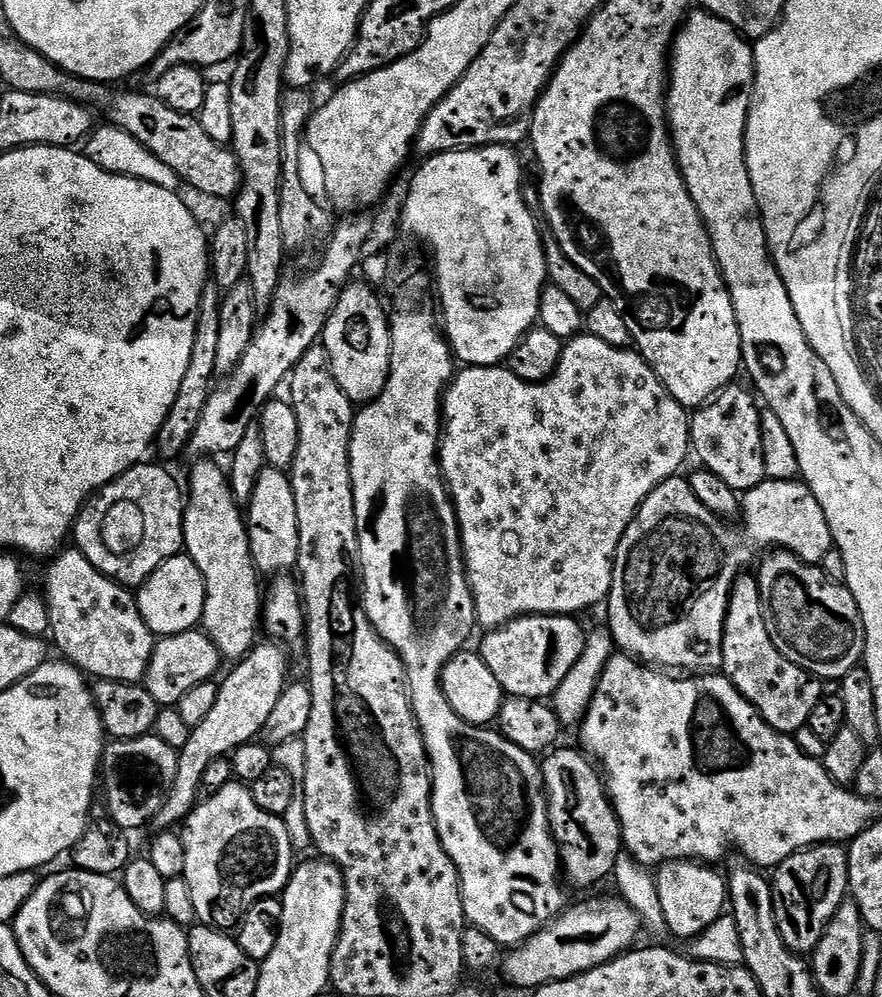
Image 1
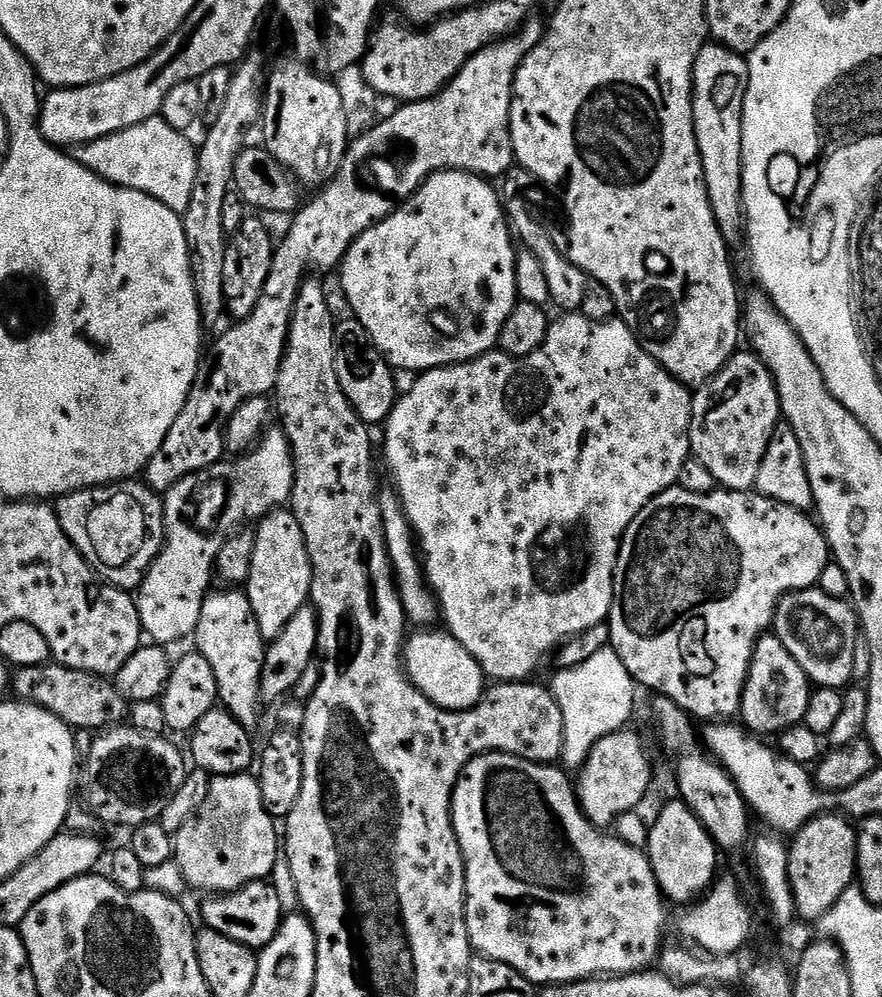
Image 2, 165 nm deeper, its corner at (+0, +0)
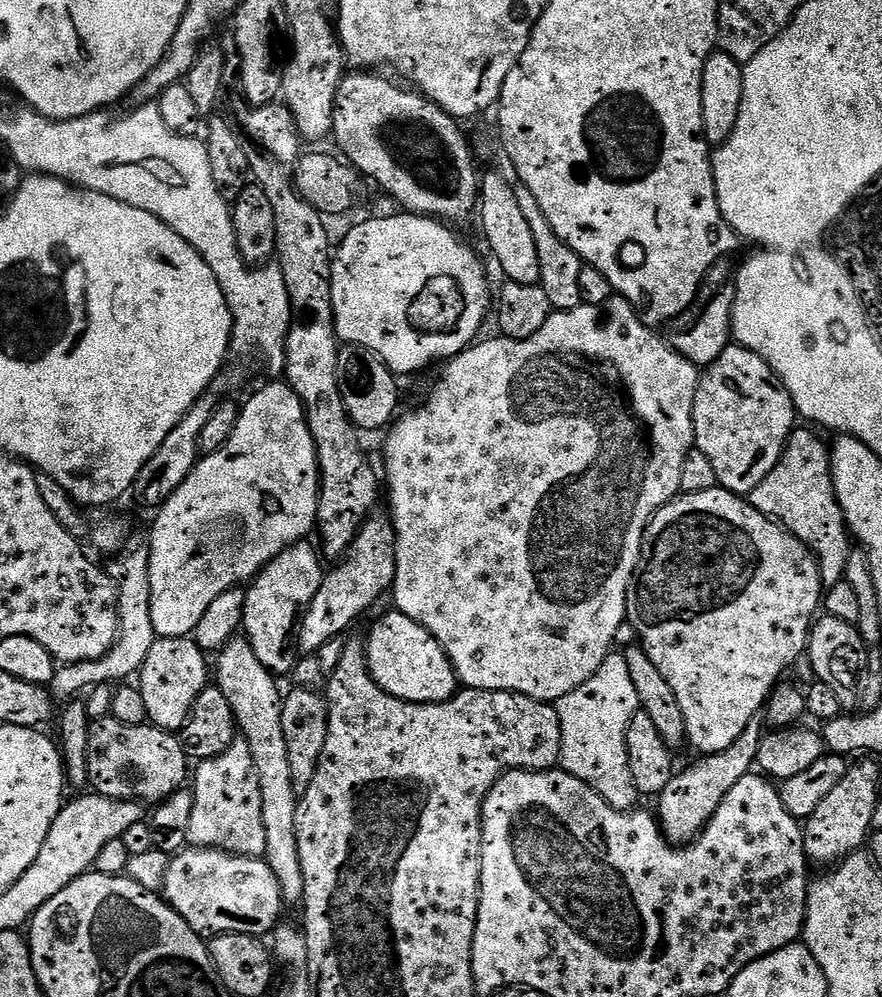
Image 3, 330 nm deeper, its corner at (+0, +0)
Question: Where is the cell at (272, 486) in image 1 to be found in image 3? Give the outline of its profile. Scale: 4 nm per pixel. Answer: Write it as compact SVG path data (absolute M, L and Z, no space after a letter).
M301 542L282 550L282 554L278 554L278 558L268 563L247 585L244 593L243 635L250 642L254 654L258 654L258 662L280 678L296 664L297 653L288 652L288 647L291 644L293 647L302 614L310 606L314 594L318 594L318 586L322 586L326 575L326 568L320 565L321 553L313 544Z

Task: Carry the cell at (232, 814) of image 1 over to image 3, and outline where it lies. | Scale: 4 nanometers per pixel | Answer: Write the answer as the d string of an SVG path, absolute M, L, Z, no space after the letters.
M237 738L226 751L218 754L218 758L199 761L195 765L191 784L194 814L190 814L188 844L194 848L216 848L231 856L263 857L266 850L266 826L262 822L262 790L258 786L258 774L254 770L254 758L250 758L248 743L243 738Z

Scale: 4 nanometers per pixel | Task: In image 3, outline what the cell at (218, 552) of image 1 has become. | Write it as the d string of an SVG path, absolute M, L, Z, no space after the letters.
M233 638L215 657L215 687L220 688L222 694L226 694L226 702L230 702L230 710L234 710L236 727L239 735L250 746L250 758L254 758L254 770L258 774L258 786L262 790L262 822L266 826L266 850L263 859L267 860L270 870L274 870L274 878L278 878L278 886L282 890L285 905L292 906L292 904L299 905L304 899L304 879L298 858L298 838L296 837L298 794L290 778L290 754L286 754L286 734L282 734L284 696L276 683L278 683L277 677L268 672L266 666L262 666L262 662L258 662L258 654L254 654L246 638Z

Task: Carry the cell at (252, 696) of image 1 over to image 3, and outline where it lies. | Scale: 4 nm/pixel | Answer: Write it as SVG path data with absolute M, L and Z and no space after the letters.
M373 514L364 521L364 525L358 530L352 547L346 555L335 565L336 568L325 575L322 586L318 586L318 594L310 602L310 606L303 612L298 625L298 648L299 651L319 653L321 649L335 638L339 632L344 632L367 608L372 608L379 602L380 596L387 597L392 590L394 574L396 573L396 531L391 519L387 515Z

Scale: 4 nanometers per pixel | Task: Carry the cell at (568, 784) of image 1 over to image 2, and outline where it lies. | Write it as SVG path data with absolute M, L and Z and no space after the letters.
M625 726L619 732L611 732L606 734L606 738L599 740L588 756L587 762L578 770L577 776L580 777L575 777L574 780L576 799L580 801L580 808L601 830L615 825L622 814L639 809L641 807L639 804L643 802L644 795L652 784L652 760L648 757L648 748L644 745L643 738L630 729L631 727Z

